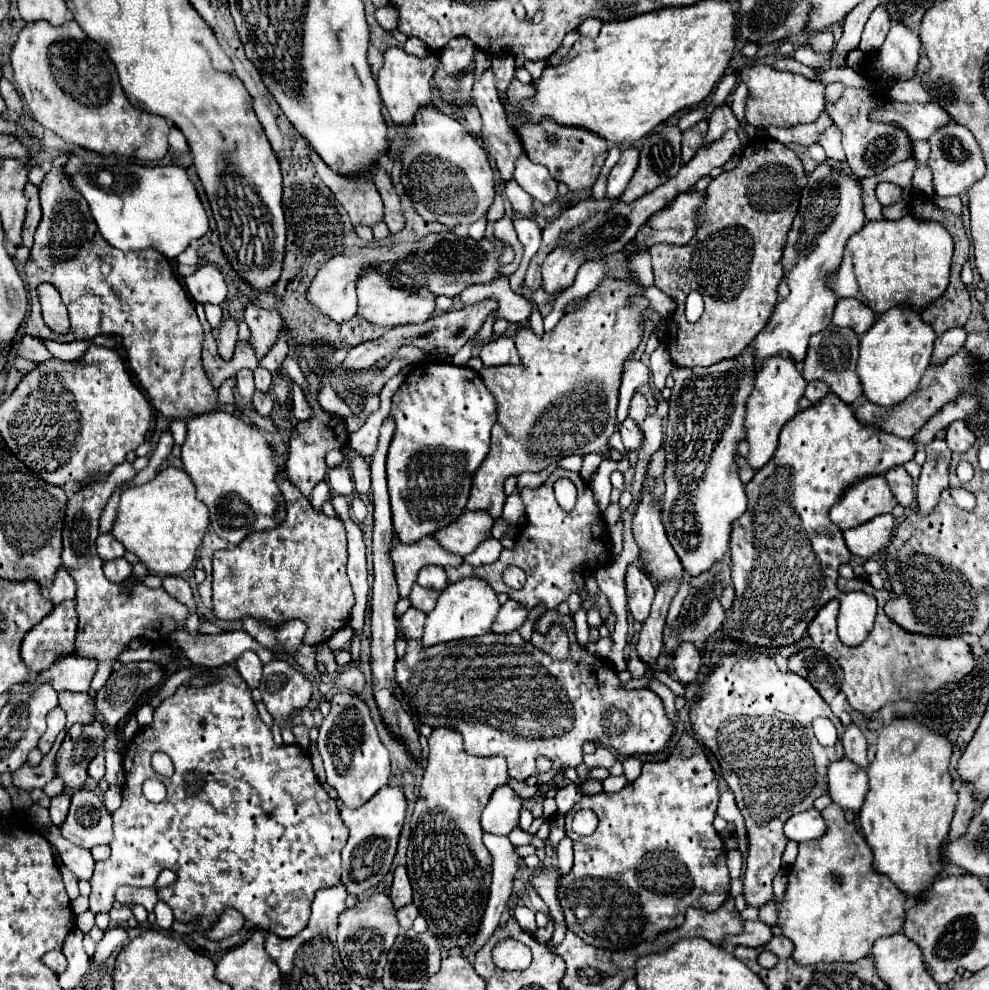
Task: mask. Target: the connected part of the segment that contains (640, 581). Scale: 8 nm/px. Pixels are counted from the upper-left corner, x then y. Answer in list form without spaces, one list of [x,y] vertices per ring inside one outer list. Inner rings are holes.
[[[634,563],[628,565],[626,571],[626,593],[628,593],[628,609],[636,621],[644,621],[650,613],[650,605],[654,599],[654,583],[648,575]]]

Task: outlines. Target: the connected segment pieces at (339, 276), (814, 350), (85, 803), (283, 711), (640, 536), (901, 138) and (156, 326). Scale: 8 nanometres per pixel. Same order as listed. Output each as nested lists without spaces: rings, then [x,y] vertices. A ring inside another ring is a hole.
[[[364,249],[362,253],[358,255],[350,255],[350,257],[344,257],[344,255],[334,255],[332,259],[326,261],[324,267],[320,267],[322,271],[318,271],[318,275],[314,277],[308,293],[306,293],[306,299],[318,309],[322,311],[326,317],[330,317],[332,321],[336,323],[342,323],[342,321],[348,321],[356,315],[356,275],[362,267],[368,267],[368,265],[374,265],[374,263],[382,263],[382,261],[398,261],[398,259],[406,259],[408,255],[402,255],[398,257],[396,253],[392,251],[380,251],[380,249]]]
[[[830,325],[828,329],[810,337],[808,353],[802,361],[802,375],[806,381],[814,379],[826,381],[830,385],[830,391],[836,393],[842,401],[854,403],[862,395],[862,383],[856,373],[856,363],[858,363],[858,335],[852,329]]]
[[[80,789],[74,793],[70,813],[62,825],[62,835],[84,849],[112,841],[112,815],[94,791]]]
[[[270,661],[264,665],[262,683],[258,689],[262,691],[266,709],[282,727],[284,743],[294,743],[294,735],[286,725],[286,719],[294,709],[302,709],[310,703],[312,683],[290,663]]]
[[[646,475],[644,497],[634,515],[632,531],[640,547],[640,557],[646,555],[648,559],[646,563],[650,563],[650,571],[654,571],[654,579],[662,581],[668,577],[680,577],[684,567],[666,537],[664,525],[660,521],[660,505],[654,499],[654,487],[656,487],[656,479]]]
[[[876,53],[866,55],[866,63],[862,67],[862,77],[866,79],[868,87],[846,87],[842,97],[836,101],[826,103],[826,113],[832,117],[832,121],[842,129],[842,147],[846,151],[846,161],[858,179],[880,175],[884,169],[912,159],[912,141],[908,133],[896,125],[896,123],[884,123],[884,121],[872,121],[870,113],[880,107],[880,101],[886,99],[884,85],[890,81],[888,73],[878,67],[878,59],[874,59]]]
[[[52,165],[40,185],[40,203],[42,203],[42,221],[34,235],[34,245],[30,249],[30,257],[24,263],[26,285],[30,293],[30,315],[26,321],[26,333],[32,337],[46,337],[56,341],[90,341],[96,335],[122,335],[130,370],[138,377],[140,385],[146,389],[156,411],[164,413],[168,419],[190,419],[194,415],[202,415],[206,411],[220,409],[218,391],[210,383],[206,369],[202,365],[202,341],[204,331],[194,311],[192,299],[186,295],[182,285],[178,283],[168,259],[152,249],[142,251],[118,251],[110,247],[106,239],[102,239],[94,219],[90,215],[88,203],[82,193],[70,183],[64,165]],[[38,283],[52,283],[70,313],[70,331],[66,335],[58,335],[46,327],[42,315],[38,311],[36,287]]]

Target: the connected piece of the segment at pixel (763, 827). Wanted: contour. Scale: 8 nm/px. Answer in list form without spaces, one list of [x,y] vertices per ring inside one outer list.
[[[722,653],[720,661],[714,665],[710,673],[706,673],[704,681],[698,685],[696,701],[690,709],[692,729],[698,739],[714,753],[720,763],[720,771],[732,793],[736,795],[736,803],[746,821],[748,831],[748,859],[744,881],[744,897],[748,905],[760,907],[762,903],[772,899],[772,879],[780,871],[780,861],[788,837],[784,835],[784,823],[792,815],[806,811],[814,805],[816,797],[828,793],[826,769],[832,761],[844,757],[844,749],[840,739],[832,747],[824,747],[812,733],[814,717],[828,717],[838,729],[838,737],[844,733],[844,725],[832,713],[828,703],[820,697],[820,693],[802,677],[794,673],[782,673],[772,657],[766,655],[748,655],[748,653]]]

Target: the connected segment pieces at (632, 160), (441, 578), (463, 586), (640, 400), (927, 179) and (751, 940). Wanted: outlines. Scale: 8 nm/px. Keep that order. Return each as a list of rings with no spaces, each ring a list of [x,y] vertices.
[[[626,147],[622,151],[620,161],[612,167],[610,175],[608,175],[608,187],[606,187],[606,197],[614,199],[620,197],[622,191],[626,189],[626,185],[630,183],[634,171],[638,167],[638,149],[636,147]]]
[[[428,565],[418,573],[418,583],[422,587],[430,587],[430,589],[444,589],[448,585],[448,579],[446,579],[446,573],[442,567]]]
[[[466,577],[460,579],[458,583],[448,585],[434,611],[428,613],[426,625],[424,625],[424,645],[434,645],[434,643],[446,643],[454,639],[470,639],[470,637],[480,637],[492,629],[492,623],[496,621],[500,611],[500,601],[496,591],[480,577]]]
[[[636,391],[634,397],[632,397],[632,403],[630,403],[630,417],[632,417],[636,423],[642,423],[646,415],[648,415],[646,397],[644,397],[640,391]]]
[[[916,165],[916,171],[914,171],[914,179],[912,179],[912,187],[916,191],[922,191],[926,195],[934,195],[934,189],[932,189],[932,171],[928,167],[922,167],[922,165]]]
[[[744,921],[744,931],[736,937],[726,937],[722,941],[722,947],[736,947],[736,945],[746,945],[746,947],[762,947],[772,939],[772,929],[764,921]]]

